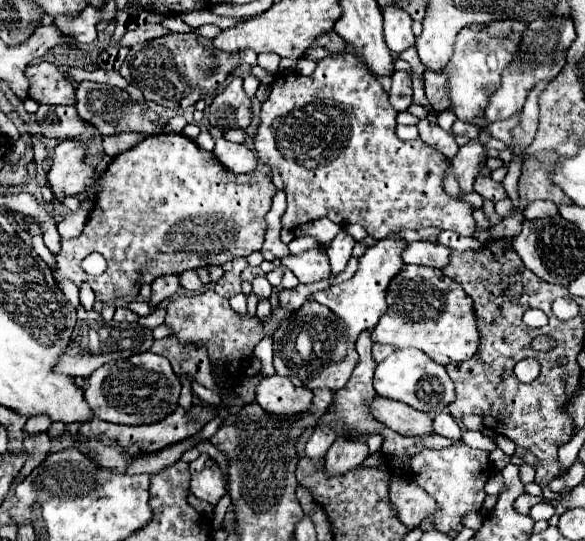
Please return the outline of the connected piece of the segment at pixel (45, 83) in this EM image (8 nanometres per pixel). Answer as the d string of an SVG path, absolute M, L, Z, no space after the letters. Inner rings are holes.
M49 61L31 63L25 69L29 79L29 97L45 105L75 105L73 79Z

